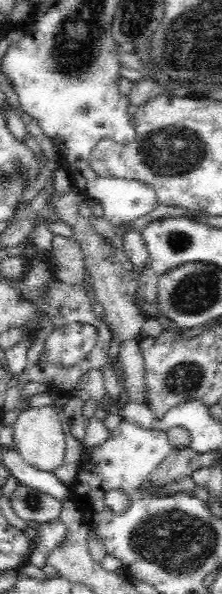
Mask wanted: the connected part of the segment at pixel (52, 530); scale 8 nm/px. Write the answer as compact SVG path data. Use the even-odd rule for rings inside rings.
M53 520L49 524L41 524L35 534L35 542L31 546L29 554L29 564L35 564L43 568L47 564L47 556L55 552L55 548L63 548L63 544L69 538L69 528L59 520Z

